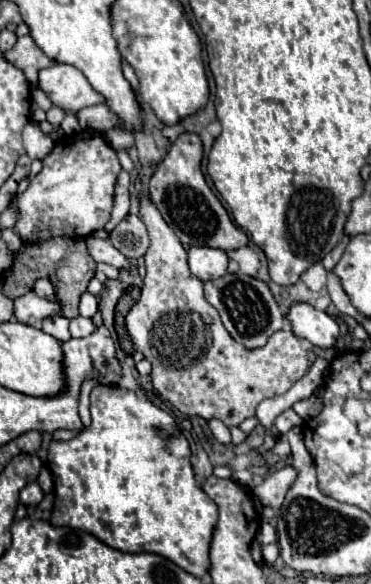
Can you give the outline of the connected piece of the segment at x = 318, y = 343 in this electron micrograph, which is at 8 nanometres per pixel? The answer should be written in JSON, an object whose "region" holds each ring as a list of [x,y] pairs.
{"region":[[[293,303],[285,315],[295,337],[307,339],[311,345],[321,349],[335,347],[339,337],[339,325],[333,317],[307,303]]]}

